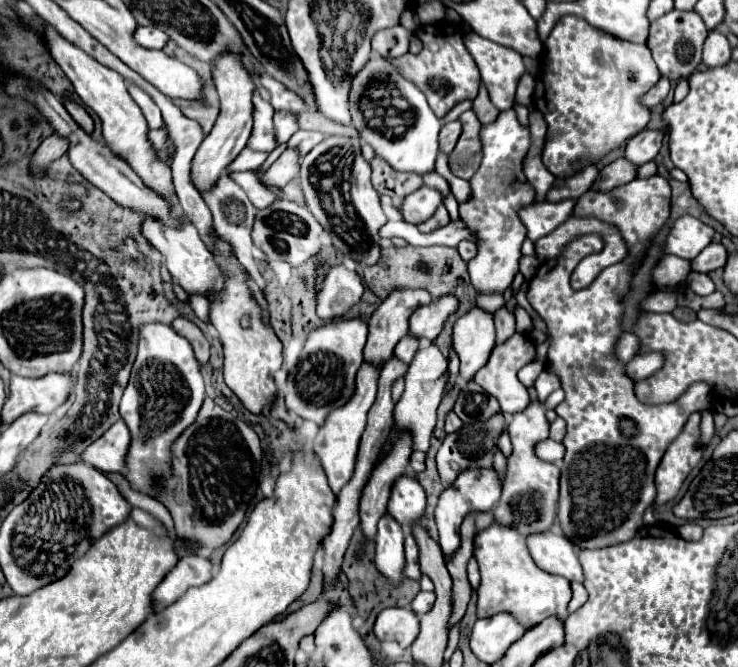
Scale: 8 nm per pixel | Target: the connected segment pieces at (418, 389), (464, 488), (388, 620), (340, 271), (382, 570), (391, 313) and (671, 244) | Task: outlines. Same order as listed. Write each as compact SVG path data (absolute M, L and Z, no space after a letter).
M435 342L427 348L417 350L417 354L413 356L409 370L405 374L405 392L403 392L401 400L395 404L395 430L389 440L393 440L393 436L397 434L399 428L409 428L409 432L413 436L413 448L421 450L421 452L429 450L431 432L435 428L435 412L443 398L445 380L447 380L447 358L439 352Z
M477 468L465 470L457 476L457 480L441 492L437 508L435 508L435 524L439 530L439 546L445 556L453 554L459 548L459 526L469 512L487 512L491 510L501 496L501 476L495 468Z
M387 608L375 620L375 636L409 648L419 634L419 618L411 608Z
M343 264L331 266L321 280L321 288L315 296L317 316L333 320L343 316L363 294L363 282L355 270L347 270Z
M391 518L379 520L379 530L373 538L375 542L375 568L379 574L383 574L387 580L391 580L395 586L403 580L403 568L405 568L405 556L403 556L403 530L401 526Z
M395 288L383 302L381 306L371 314L369 320L369 336L367 336L367 344L365 344L365 360L375 364L375 366L383 366L385 360L389 360L389 356L393 356L393 348L395 344L407 334L409 328L409 316L413 314L413 310L422 304L429 304L431 296L429 292L425 292L423 288Z
M681 216L671 226L671 230L665 238L663 252L685 258L685 260L693 260L711 242L713 234L715 234L715 230L711 230L711 228L705 230L703 222L699 222L691 216Z

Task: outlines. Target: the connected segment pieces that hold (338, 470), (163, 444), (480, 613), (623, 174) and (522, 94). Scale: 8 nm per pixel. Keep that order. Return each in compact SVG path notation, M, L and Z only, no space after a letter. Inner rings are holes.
M361 364L359 372L357 372L357 388L355 388L355 394L353 398L333 410L325 424L319 428L317 436L315 436L315 442L313 442L313 450L315 454L319 456L321 460L321 466L329 478L329 486L335 494L339 494L339 490L349 482L349 478L353 476L353 470L355 470L355 458L357 458L357 448L359 448L359 438L361 438L361 432L365 430L365 424L367 424L367 412L369 408L373 406L375 402L375 394L377 394L377 378L379 378L379 372L377 368L369 368L369 364Z
M143 324L139 328L139 352L131 370L129 384L123 392L119 414L131 430L127 472L133 490L151 492L153 474L171 472L171 444L197 418L205 398L205 386L199 362L189 340L165 324Z
M493 524L475 536L475 554L481 572L481 584L477 588L477 618L509 612L525 628L537 626L541 620L555 616L567 618L567 604L571 600L569 580L553 576L537 568L525 540L515 528Z
M617 158L615 162L607 164L601 170L601 176L593 188L601 190L601 192L609 192L615 186L623 186L623 184L631 182L633 178L637 178L637 166L629 164L629 160L625 160L625 158Z
M525 74L519 82L517 96L515 96L515 106L529 106L531 104L531 94L533 94L533 78Z

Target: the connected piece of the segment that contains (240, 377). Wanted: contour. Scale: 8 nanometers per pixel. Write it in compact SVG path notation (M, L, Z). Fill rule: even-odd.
M217 240L215 258L227 276L223 294L211 302L211 324L217 328L221 342L223 342L223 352L225 352L223 378L225 378L225 384L235 392L235 396L243 402L243 406L251 414L263 414L265 408L271 406L277 396L277 386L275 386L273 376L281 368L281 362L283 362L281 342L275 336L273 328L261 322L261 308L255 302L255 298L245 282L243 266L233 256L229 244L225 244L223 240ZM241 316L251 318L251 328L245 330L239 326Z

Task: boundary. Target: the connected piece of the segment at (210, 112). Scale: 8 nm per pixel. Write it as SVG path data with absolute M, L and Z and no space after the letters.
M181 106L181 112L187 118L199 122L201 128L203 128L203 134L209 134L211 128L213 128L213 124L215 124L215 120L217 120L217 108L213 108L213 106L207 106L207 108L203 106L203 110L195 110L195 108L189 108L189 106Z

